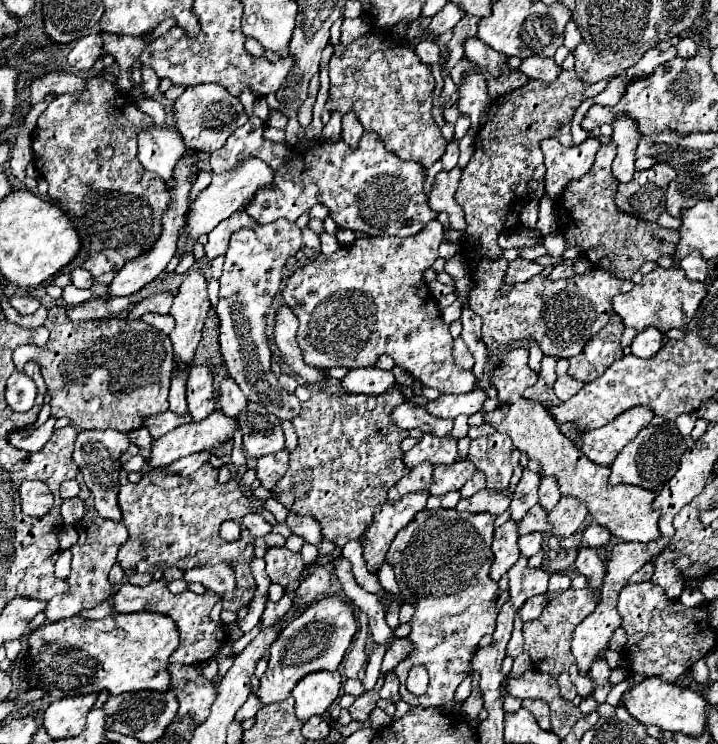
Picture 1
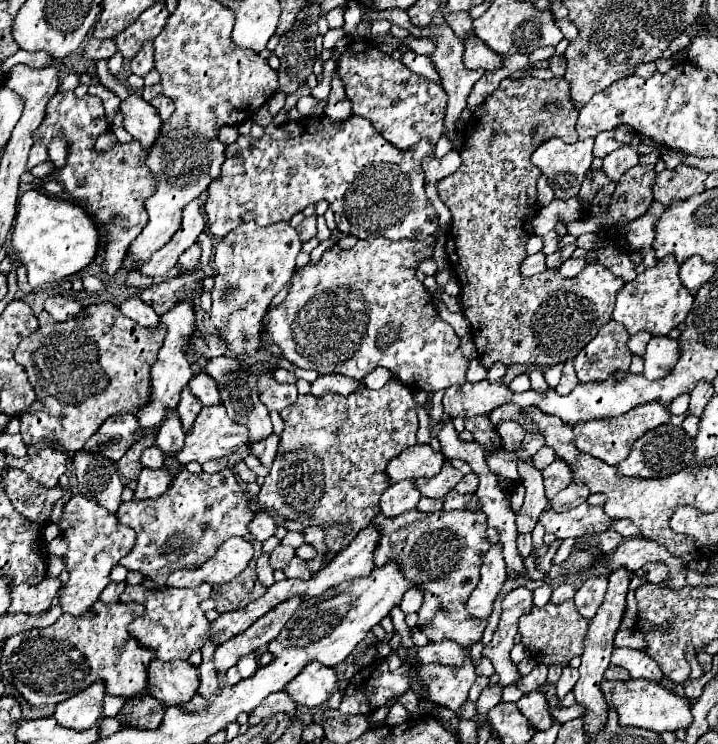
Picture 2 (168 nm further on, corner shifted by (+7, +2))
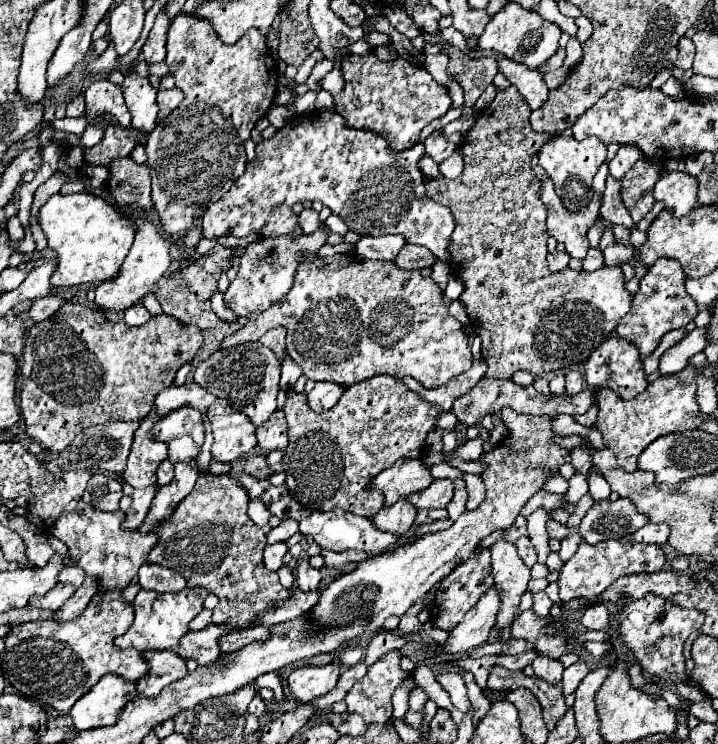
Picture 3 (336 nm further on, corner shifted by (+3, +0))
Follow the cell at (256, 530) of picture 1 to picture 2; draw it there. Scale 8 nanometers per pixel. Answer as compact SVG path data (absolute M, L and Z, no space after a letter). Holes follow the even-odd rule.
M261 512L261 514L255 514L253 518L253 524L249 524L249 530L253 530L253 538L259 540L259 542L265 542L267 538L271 538L275 532L277 532L277 524L275 520L271 518L269 512Z

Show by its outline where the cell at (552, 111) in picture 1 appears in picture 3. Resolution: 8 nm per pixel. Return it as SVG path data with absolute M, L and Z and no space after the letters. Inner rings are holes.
M517 86L501 90L495 100L479 112L473 128L463 138L463 174L455 180L427 182L425 186L429 198L447 206L455 218L449 254L453 272L465 285L459 299L467 308L475 334L483 340L481 354L489 366L485 374L487 378L511 378L517 370L541 376L585 362L629 312L633 300L633 294L625 288L625 278L619 268L603 266L593 274L575 272L571 268L561 272L547 270L547 206L539 196L541 180L533 174L531 160L539 154L541 146L559 134L537 134L529 124L529 114L529 104L521 98Z

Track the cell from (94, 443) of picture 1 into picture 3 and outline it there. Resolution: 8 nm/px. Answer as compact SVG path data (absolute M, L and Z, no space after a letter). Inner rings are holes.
M93 474L87 482L83 500L99 510L119 510L121 496L123 496L123 490L121 490L121 482L117 478Z

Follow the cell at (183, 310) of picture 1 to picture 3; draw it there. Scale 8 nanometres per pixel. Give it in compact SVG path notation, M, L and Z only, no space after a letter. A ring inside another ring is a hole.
M149 412L147 418L141 420L141 426L135 432L131 454L129 454L129 460L123 470L123 480L127 484L131 484L133 488L145 488L151 484L157 486L155 470L157 470L159 462L163 462L167 458L165 442L157 442L157 438L153 438L153 434L149 434L149 430L155 426L155 422L161 422L161 418L157 418L157 414L153 414L153 412Z

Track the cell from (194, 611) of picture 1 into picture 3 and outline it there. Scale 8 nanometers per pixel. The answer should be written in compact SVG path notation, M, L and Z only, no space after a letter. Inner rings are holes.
M185 588L175 594L161 594L153 590L139 590L135 596L135 620L133 626L115 640L119 648L135 648L139 652L147 650L169 650L177 654L179 640L189 632L189 622L203 610L203 600L209 592L203 588Z

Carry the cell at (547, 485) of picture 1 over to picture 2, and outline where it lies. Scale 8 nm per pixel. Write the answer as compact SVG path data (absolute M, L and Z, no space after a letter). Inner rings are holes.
M557 458L553 464L549 464L549 466L543 470L543 482L545 482L547 500L551 500L557 492L561 492L565 486L569 486L571 480L573 480L571 468L567 466L565 460Z

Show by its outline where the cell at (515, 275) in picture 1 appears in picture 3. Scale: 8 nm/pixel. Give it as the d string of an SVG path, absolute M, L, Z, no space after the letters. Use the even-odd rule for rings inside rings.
M553 252L553 254L547 254L547 262L549 262L549 270L551 272L559 272L559 270L565 270L567 264L569 264L569 254L567 252Z

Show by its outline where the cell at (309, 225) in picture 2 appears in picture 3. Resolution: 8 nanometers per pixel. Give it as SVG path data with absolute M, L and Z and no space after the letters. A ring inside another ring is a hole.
M311 208L311 210L303 210L299 214L299 226L303 230L303 234L313 234L313 230L317 230L317 226L321 226L319 214Z

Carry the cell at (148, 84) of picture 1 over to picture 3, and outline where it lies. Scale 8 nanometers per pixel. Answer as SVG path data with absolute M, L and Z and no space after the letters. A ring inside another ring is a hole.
M161 12L149 32L149 38L143 46L143 60L153 66L153 64L159 64L165 60L165 40L167 40L167 30L169 30L169 24L171 24L171 18L165 16L165 12Z

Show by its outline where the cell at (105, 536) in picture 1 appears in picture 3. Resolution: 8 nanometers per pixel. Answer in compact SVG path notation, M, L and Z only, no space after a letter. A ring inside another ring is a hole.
M79 502L77 508L55 522L55 536L67 544L71 560L85 570L87 576L97 578L99 594L123 590L129 586L131 578L137 576L141 564L145 564L147 554L157 542L155 534L141 534L139 530L125 530L123 528L125 516L121 510L117 512L103 512L87 502Z

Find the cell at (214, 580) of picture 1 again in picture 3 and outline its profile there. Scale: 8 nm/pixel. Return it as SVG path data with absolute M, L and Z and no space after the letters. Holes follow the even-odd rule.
M143 564L141 570L137 572L139 584L145 590L157 590L157 592L179 592L185 590L185 578L171 570L171 568L163 568L163 566L155 566L155 564Z

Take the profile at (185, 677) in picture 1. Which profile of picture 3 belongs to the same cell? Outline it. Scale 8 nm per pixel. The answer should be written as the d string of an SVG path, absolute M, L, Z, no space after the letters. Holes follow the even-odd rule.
M145 652L143 656L149 664L149 674L135 682L137 692L143 696L159 696L159 692L169 686L169 682L175 682L187 674L187 666L181 656L171 652Z

